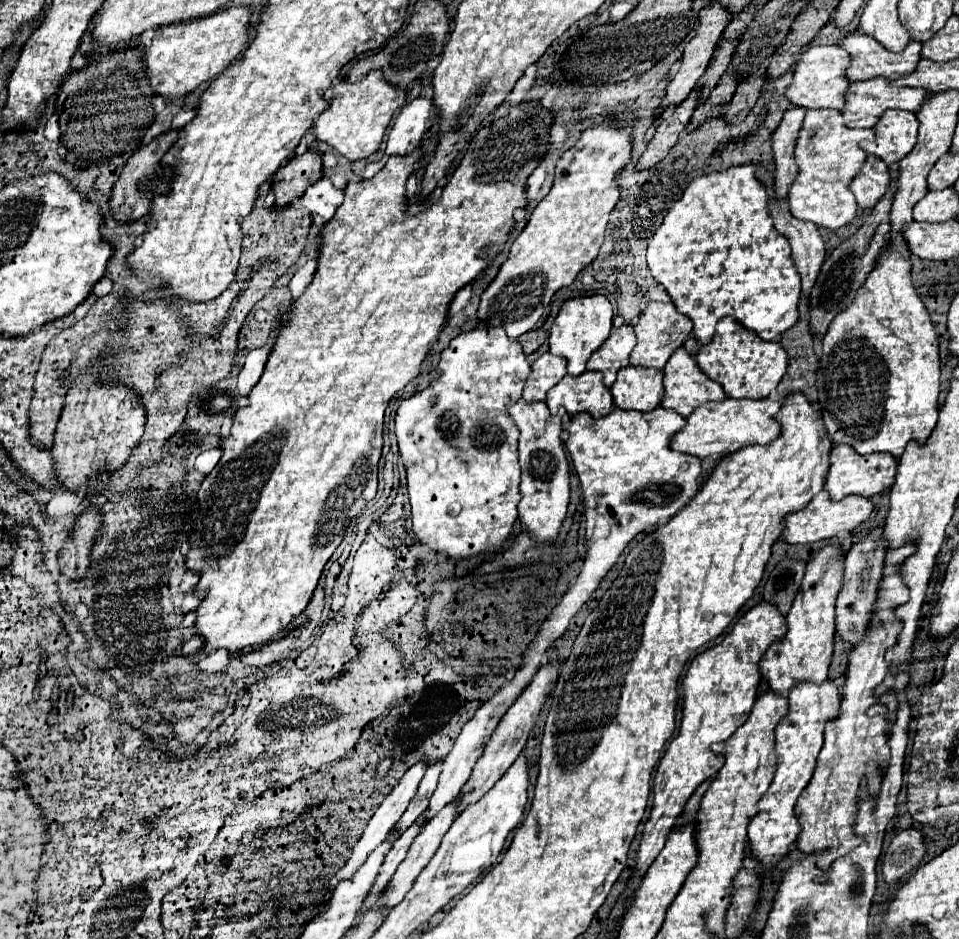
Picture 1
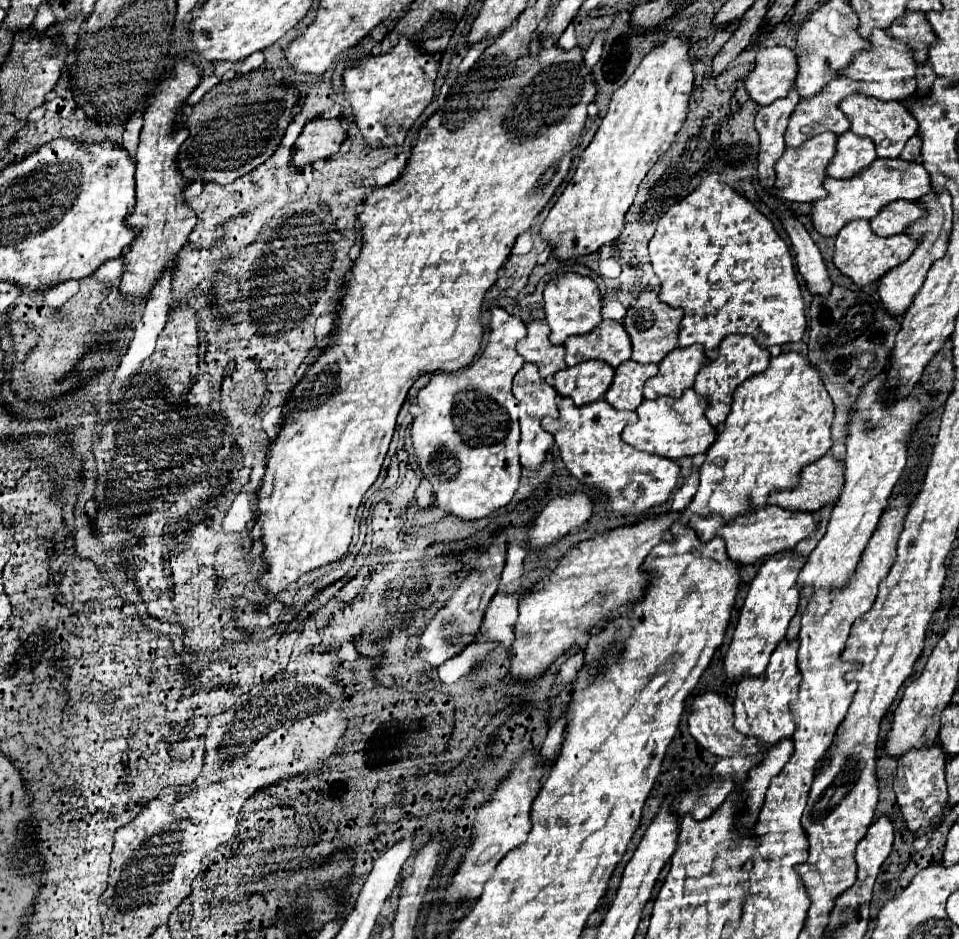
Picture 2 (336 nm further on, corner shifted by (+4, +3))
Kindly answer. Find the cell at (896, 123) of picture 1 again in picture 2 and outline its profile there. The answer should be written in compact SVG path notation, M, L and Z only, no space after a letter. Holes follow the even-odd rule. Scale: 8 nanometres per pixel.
M856 94L856 96L848 96L840 102L840 110L844 110L844 114L850 120L850 130L856 136L866 136L876 144L876 152L882 158L898 158L906 140L916 134L918 130L918 122L916 118L908 112L908 108L902 102L882 102L876 100L872 96L864 96L864 94Z

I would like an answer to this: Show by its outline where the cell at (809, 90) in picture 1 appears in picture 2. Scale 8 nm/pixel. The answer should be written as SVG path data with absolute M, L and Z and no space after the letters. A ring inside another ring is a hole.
M764 48L756 56L756 68L746 78L746 90L756 104L772 104L778 98L786 98L794 86L796 72L798 58L792 48Z

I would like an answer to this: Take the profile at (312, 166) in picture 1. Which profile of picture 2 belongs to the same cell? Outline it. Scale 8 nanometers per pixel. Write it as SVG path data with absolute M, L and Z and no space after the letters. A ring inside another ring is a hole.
M340 118L310 120L296 140L292 166L296 170L302 170L304 166L316 160L330 158L332 152L336 154L340 150L340 144L344 142L344 138L346 138L346 128Z

